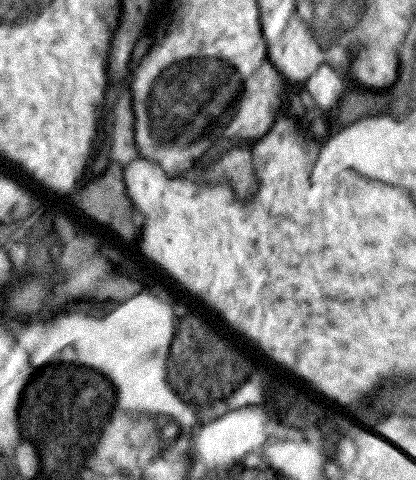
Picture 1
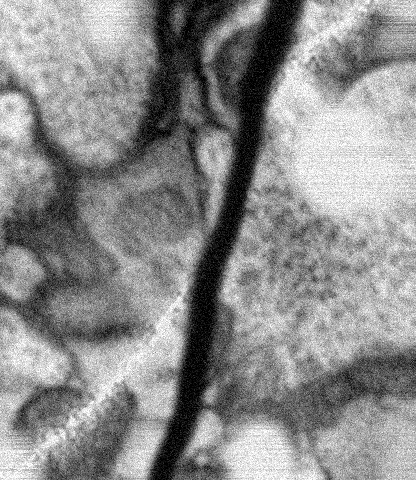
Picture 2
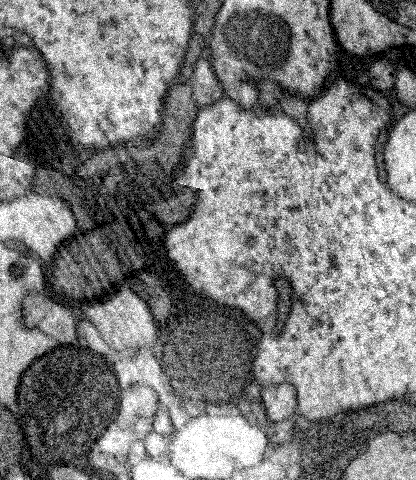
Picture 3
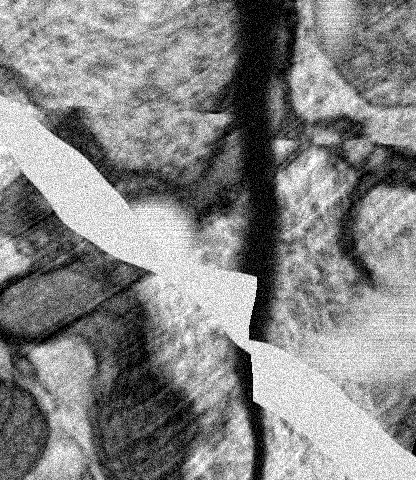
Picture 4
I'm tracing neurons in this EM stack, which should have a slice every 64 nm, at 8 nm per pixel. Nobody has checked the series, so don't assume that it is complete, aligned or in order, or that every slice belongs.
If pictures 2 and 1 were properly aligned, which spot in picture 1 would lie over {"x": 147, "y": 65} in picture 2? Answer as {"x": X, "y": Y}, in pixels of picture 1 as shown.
{"x": 94, "y": 99}

